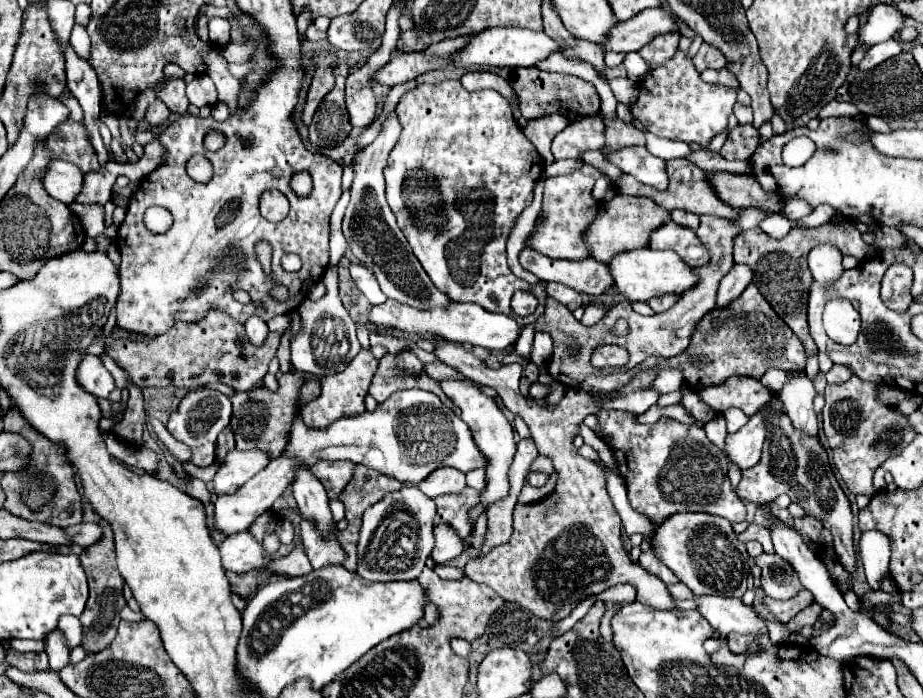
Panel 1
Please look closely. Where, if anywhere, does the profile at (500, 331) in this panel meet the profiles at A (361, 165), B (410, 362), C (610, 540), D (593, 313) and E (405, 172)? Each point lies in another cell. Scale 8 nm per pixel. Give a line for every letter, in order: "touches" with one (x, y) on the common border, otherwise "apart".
A: touches (416, 308)
B: apart
C: touches (449, 340)
D: apart
E: touches (482, 307)

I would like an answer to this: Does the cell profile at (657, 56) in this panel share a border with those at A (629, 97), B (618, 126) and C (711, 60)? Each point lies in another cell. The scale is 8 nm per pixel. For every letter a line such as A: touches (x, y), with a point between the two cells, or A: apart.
A: apart
B: apart
C: apart

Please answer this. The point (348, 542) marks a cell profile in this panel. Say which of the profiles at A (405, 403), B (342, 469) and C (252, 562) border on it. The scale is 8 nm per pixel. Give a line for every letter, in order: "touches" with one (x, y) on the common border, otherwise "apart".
A: touches (381, 472)
B: touches (349, 480)
C: apart

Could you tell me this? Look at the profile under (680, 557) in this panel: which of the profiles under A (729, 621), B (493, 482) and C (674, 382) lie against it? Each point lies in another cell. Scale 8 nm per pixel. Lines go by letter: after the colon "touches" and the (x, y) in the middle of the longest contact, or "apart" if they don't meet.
A: touches (719, 595)
B: apart
C: apart

